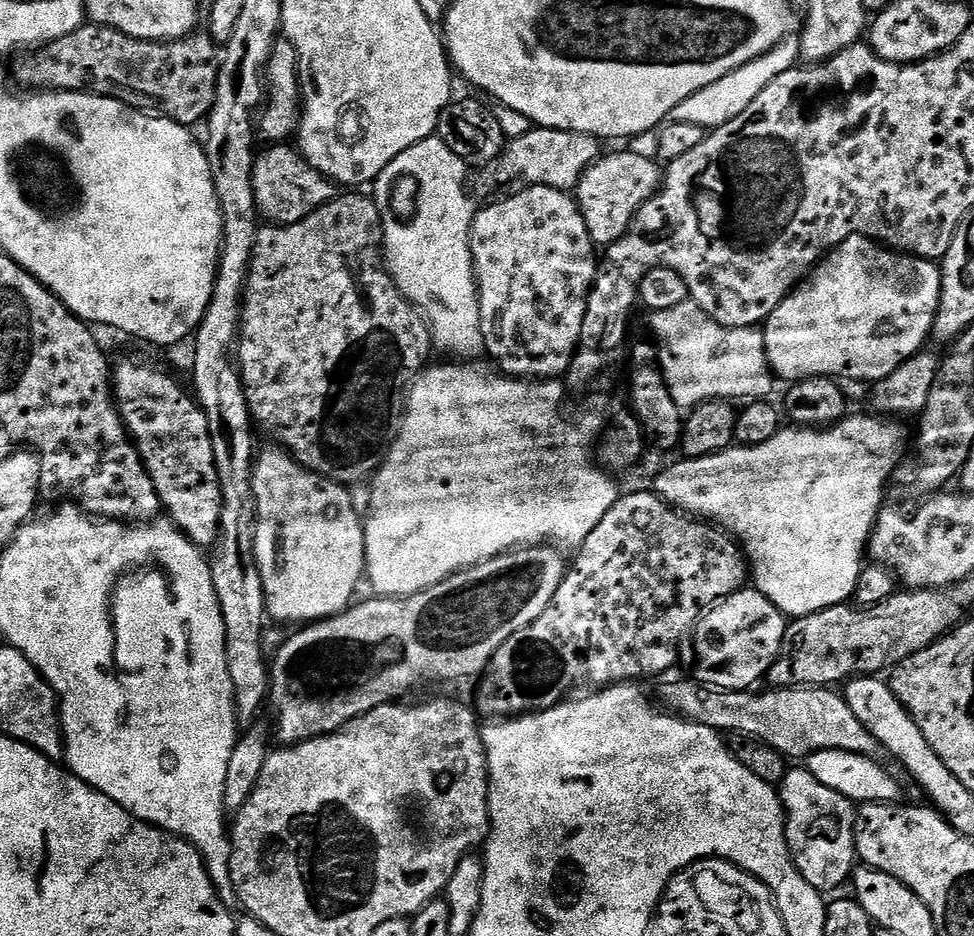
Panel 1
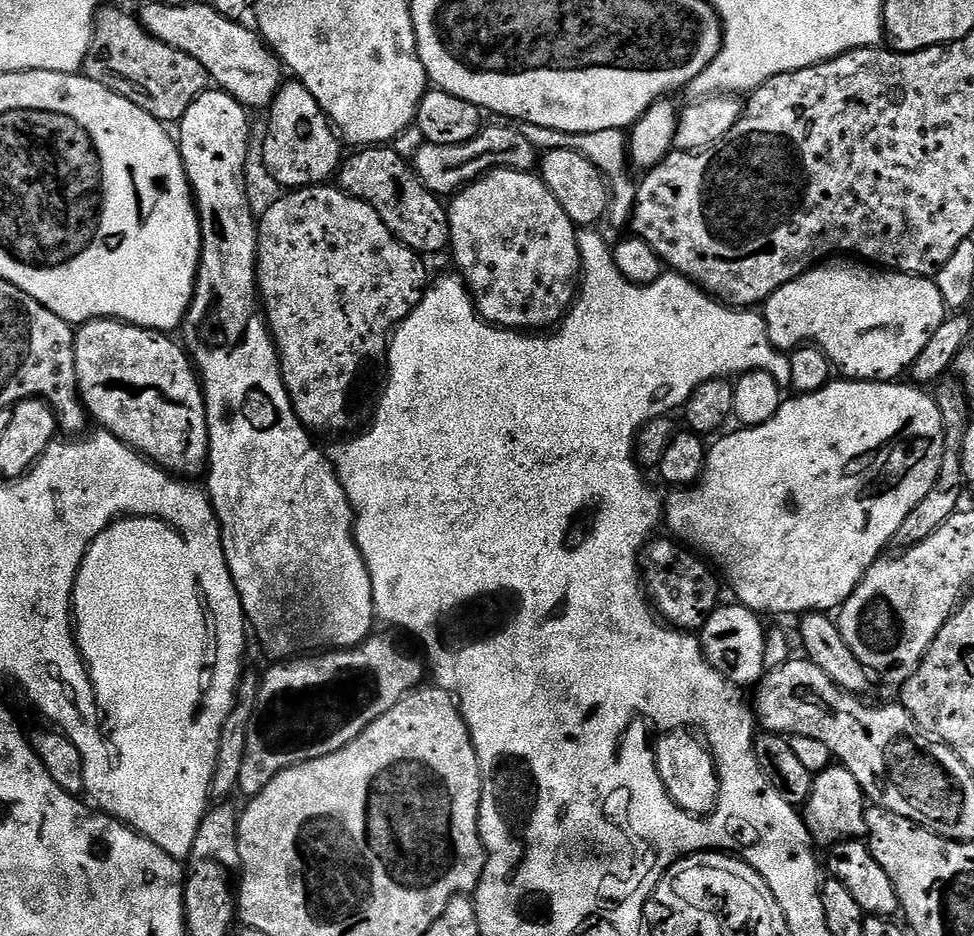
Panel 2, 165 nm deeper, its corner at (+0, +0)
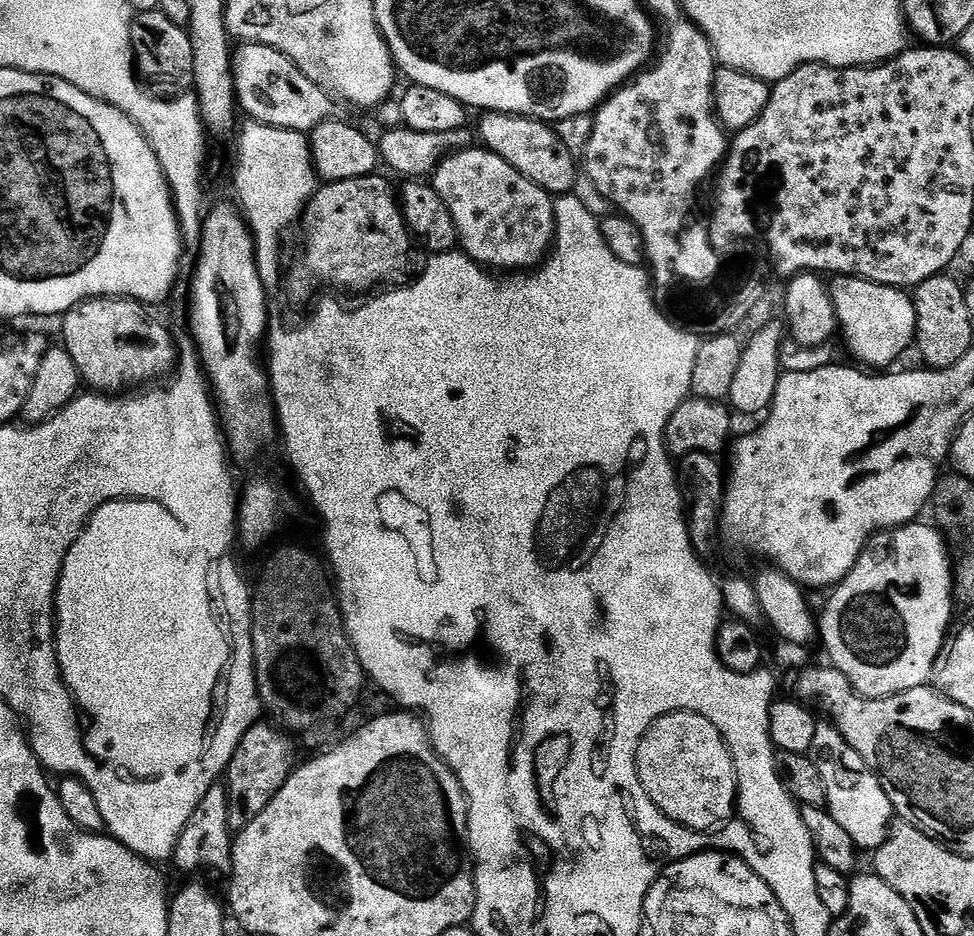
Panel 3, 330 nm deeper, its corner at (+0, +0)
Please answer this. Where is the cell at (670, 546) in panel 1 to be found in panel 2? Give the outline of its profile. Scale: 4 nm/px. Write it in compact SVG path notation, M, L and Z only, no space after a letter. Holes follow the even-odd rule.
M653 538L644 545L638 557L642 583L650 590L650 603L661 620L677 630L696 630L721 603L722 584L717 573L695 551L668 540Z

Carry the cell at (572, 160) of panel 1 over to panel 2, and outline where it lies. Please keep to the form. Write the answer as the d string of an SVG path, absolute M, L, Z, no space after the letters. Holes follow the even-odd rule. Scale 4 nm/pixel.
M491 124L483 127L470 142L454 146L438 146L437 143L425 141L412 159L416 175L429 190L441 198L455 195L466 184L481 178L493 168L503 167L527 172L531 171L537 162L537 149L522 136L519 129Z

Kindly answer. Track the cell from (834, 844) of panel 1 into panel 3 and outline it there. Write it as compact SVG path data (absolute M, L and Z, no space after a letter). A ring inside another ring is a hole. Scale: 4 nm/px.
M830 722L817 723L810 755L812 761L818 766L818 774L822 774L822 782L826 782L826 794L828 795L826 811L834 818L834 822L838 822L838 826L842 826L842 830L846 830L846 834L850 834L857 849L875 850L880 848L894 824L892 803L886 790L882 790L880 779L868 769L866 762L862 762L858 750L854 750L854 746L850 746L846 742L846 738L842 738L842 734Z

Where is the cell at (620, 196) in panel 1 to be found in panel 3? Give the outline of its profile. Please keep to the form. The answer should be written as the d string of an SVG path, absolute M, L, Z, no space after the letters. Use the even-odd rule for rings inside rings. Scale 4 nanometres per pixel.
M489 112L481 117L478 140L489 152L498 154L498 158L510 162L510 166L514 166L518 174L530 178L530 182L542 186L553 197L573 191L578 180L578 164L567 152L551 123L534 120L531 116L509 116L506 112Z

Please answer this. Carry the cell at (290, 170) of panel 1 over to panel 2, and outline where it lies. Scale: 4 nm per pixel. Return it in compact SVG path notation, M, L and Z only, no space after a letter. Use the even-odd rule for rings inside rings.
M364 146L353 152L356 153L353 156L351 153L341 163L340 170L334 177L338 187L354 198L374 206L374 210L378 210L378 218L382 218L382 222L386 222L386 230L390 230L390 234L394 234L400 243L411 248L413 252L423 254L425 257L427 257L426 255L436 256L439 252L447 253L452 239L450 238L448 210L445 201L427 188L416 175L413 165L396 153L392 146Z

